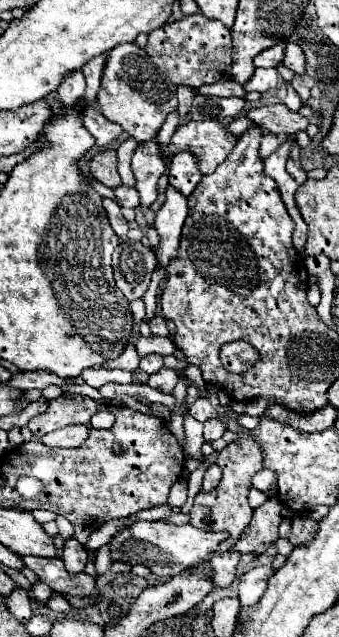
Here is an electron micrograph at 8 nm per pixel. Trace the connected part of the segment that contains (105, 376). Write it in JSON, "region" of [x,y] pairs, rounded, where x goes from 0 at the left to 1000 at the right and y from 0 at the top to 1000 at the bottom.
{"region":[[[307,576],[260,578],[260,582],[248,582],[242,589],[248,601],[265,604],[265,608],[295,608],[307,601],[389,601],[389,586],[383,582],[354,582],[354,579],[307,579]]]}

